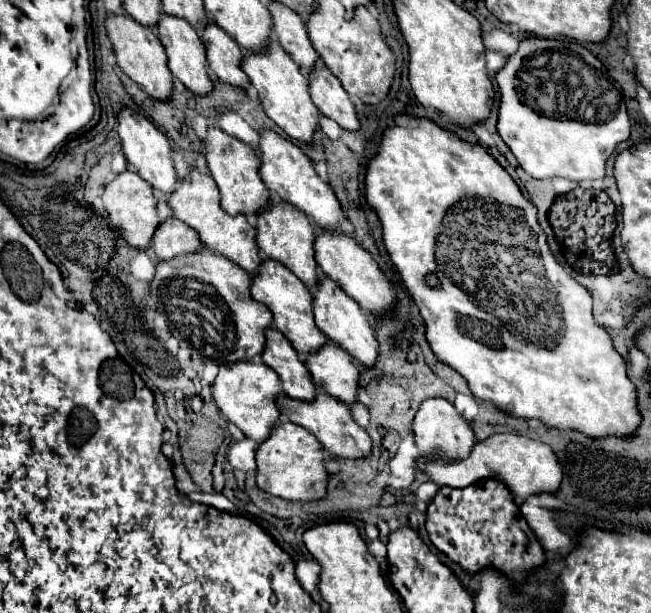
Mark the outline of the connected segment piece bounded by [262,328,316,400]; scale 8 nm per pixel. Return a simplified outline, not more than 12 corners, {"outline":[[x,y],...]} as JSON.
{"outline":[[276,328],[264,332],[262,362],[284,394],[314,400],[316,390],[298,352]]}

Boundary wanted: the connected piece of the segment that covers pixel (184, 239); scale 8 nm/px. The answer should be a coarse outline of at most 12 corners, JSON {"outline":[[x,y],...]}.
{"outline":[[178,218],[164,220],[150,244],[158,260],[202,246],[196,230]]}

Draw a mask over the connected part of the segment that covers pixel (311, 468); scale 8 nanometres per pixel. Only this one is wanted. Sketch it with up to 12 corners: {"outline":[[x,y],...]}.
{"outline":[[280,422],[256,450],[256,484],[320,500],[328,472],[316,436]]}

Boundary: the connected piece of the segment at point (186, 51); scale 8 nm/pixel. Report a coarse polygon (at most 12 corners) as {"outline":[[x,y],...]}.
{"outline":[[162,12],[156,30],[168,68],[194,94],[208,94],[206,48],[196,30]]}

